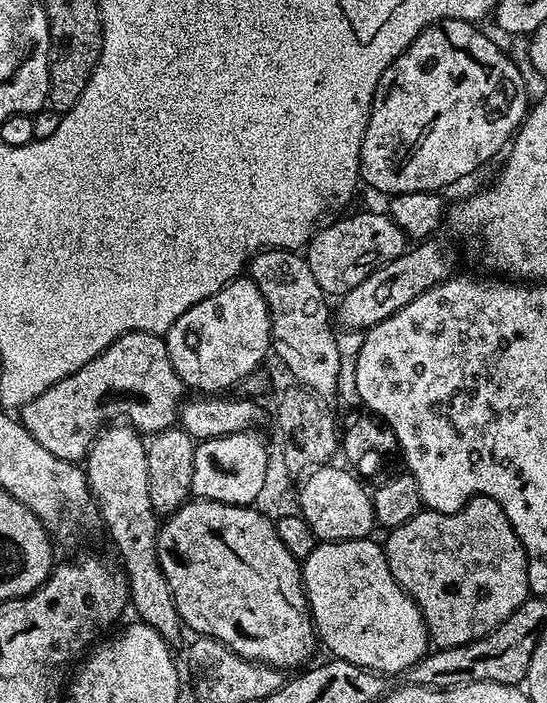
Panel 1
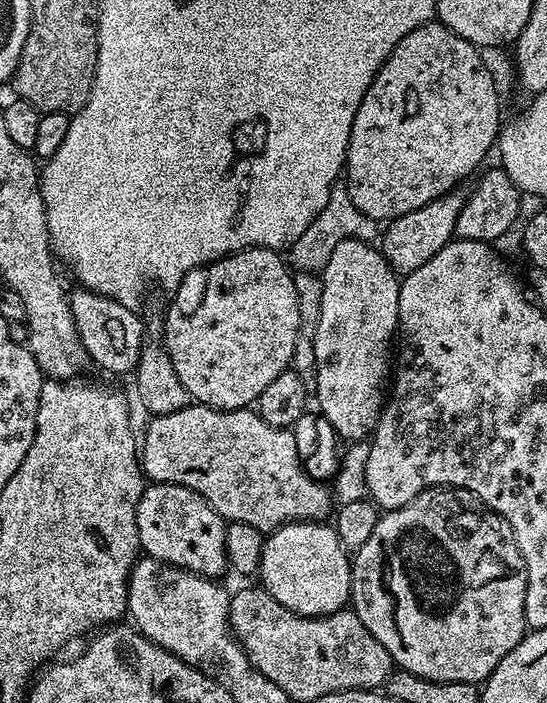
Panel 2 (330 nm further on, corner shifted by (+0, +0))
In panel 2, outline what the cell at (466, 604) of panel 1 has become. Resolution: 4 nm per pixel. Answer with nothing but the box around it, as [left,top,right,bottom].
[350,488,526,685]

